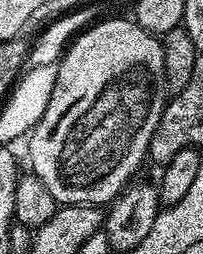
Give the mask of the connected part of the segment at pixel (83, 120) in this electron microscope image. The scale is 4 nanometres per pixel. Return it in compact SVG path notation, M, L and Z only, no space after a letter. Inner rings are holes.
M130 17L106 18L76 34L63 51L53 74L55 83L45 114L25 142L31 157L30 173L37 175L41 184L53 192L56 203L65 206L103 208L123 193L136 177L135 169L148 157L153 132L169 101L162 41Z

